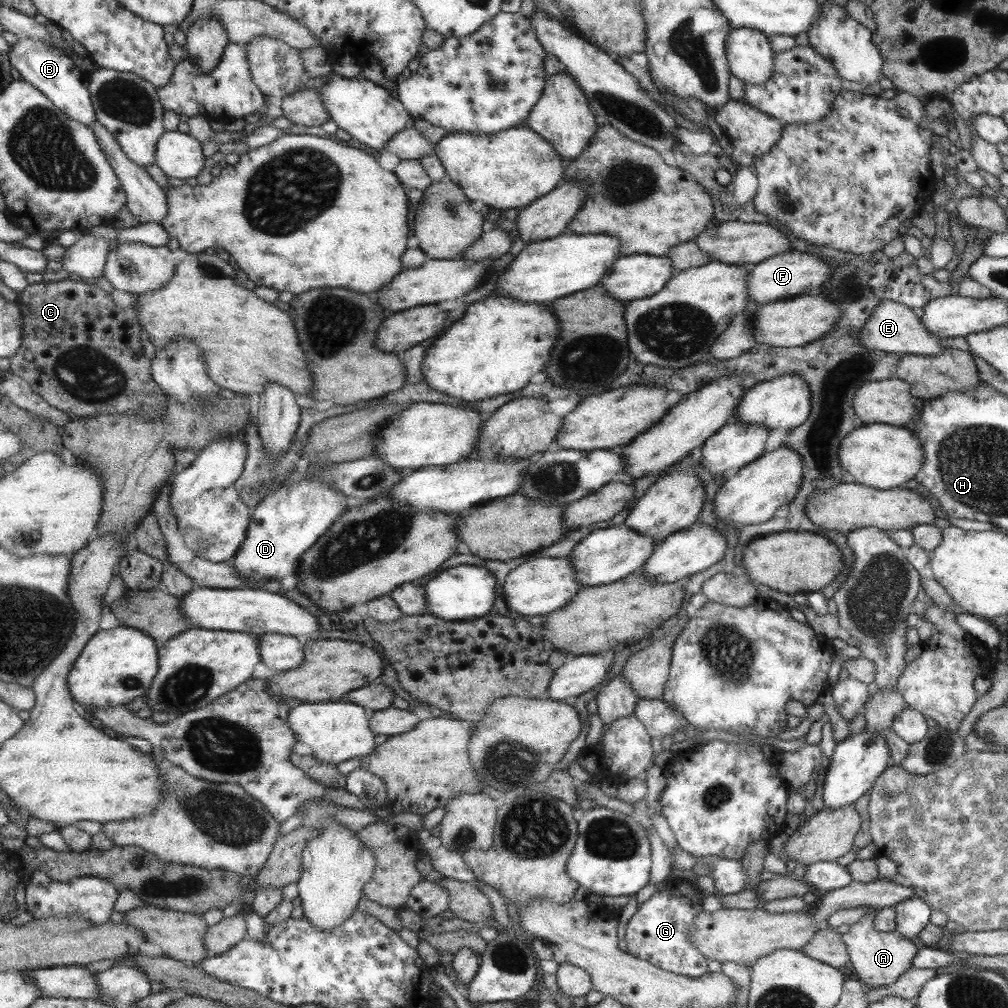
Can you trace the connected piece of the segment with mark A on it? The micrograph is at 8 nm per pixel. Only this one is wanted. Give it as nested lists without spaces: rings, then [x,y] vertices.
[[[864,907],[866,914],[853,924],[846,934],[840,934],[840,942],[846,947],[849,954],[849,964],[852,964],[853,972],[857,974],[858,980],[862,981],[867,988],[879,988],[895,983],[899,976],[910,970],[911,960],[919,950],[915,941],[909,941],[905,937],[898,936],[894,932],[876,932],[873,921],[878,908]]]

